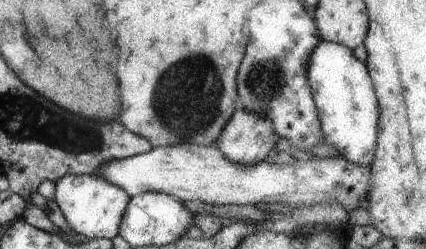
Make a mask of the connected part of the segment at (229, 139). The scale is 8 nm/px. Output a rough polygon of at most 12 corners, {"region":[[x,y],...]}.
{"region":[[239,107],[215,145],[254,165],[279,138],[269,117]]}

